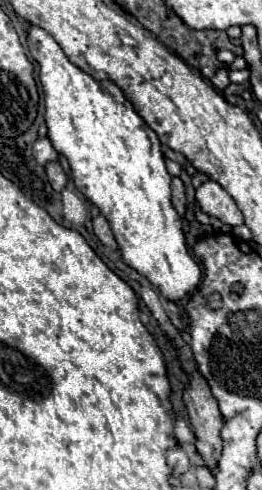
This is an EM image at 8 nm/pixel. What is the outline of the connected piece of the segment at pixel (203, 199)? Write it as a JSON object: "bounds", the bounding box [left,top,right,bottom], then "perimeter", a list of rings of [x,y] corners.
{"bounds":[195,181,243,227],"perimeter":[[[205,181],[197,191],[195,191],[195,201],[201,213],[215,217],[231,227],[243,225],[243,213],[235,205],[233,197],[215,181]]]}

